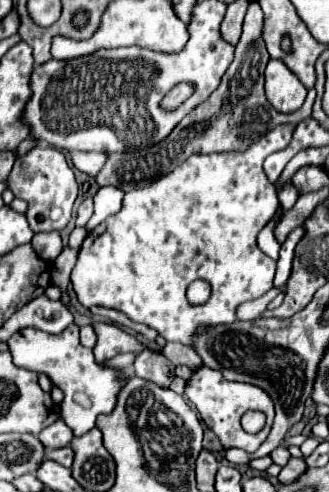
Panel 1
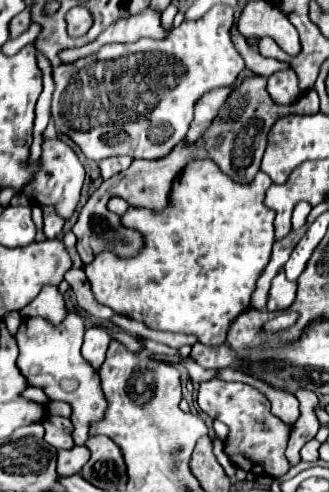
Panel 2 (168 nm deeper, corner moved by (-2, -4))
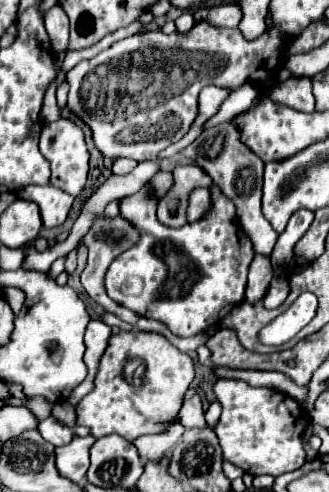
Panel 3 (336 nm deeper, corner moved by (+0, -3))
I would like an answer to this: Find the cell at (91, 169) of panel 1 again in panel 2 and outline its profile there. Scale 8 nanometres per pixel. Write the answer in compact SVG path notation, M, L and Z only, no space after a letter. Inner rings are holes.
M109 157L109 159L103 159L99 163L99 167L101 167L101 173L103 173L103 179L109 179L109 177L125 171L131 163L133 163L131 157Z

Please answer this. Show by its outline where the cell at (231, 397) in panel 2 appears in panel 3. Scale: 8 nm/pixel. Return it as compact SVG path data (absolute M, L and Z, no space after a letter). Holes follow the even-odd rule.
M217 380L213 384L213 394L223 408L215 434L225 460L243 468L251 476L281 476L305 464L301 434L309 424L309 416L305 420L305 414L293 398L269 388L251 388L239 380Z

